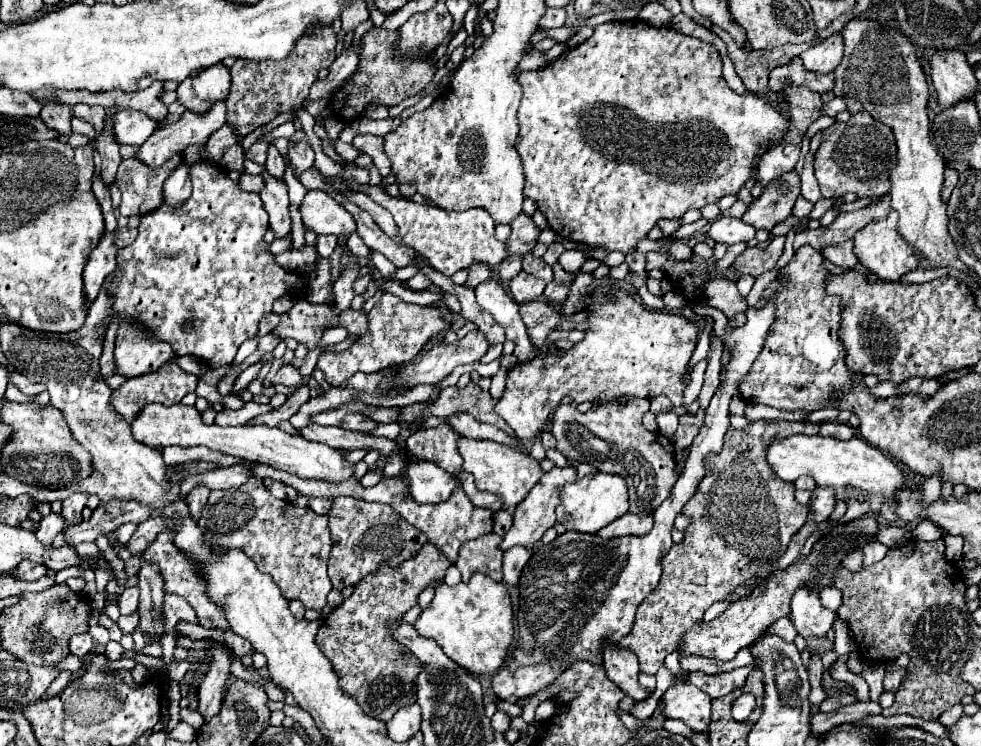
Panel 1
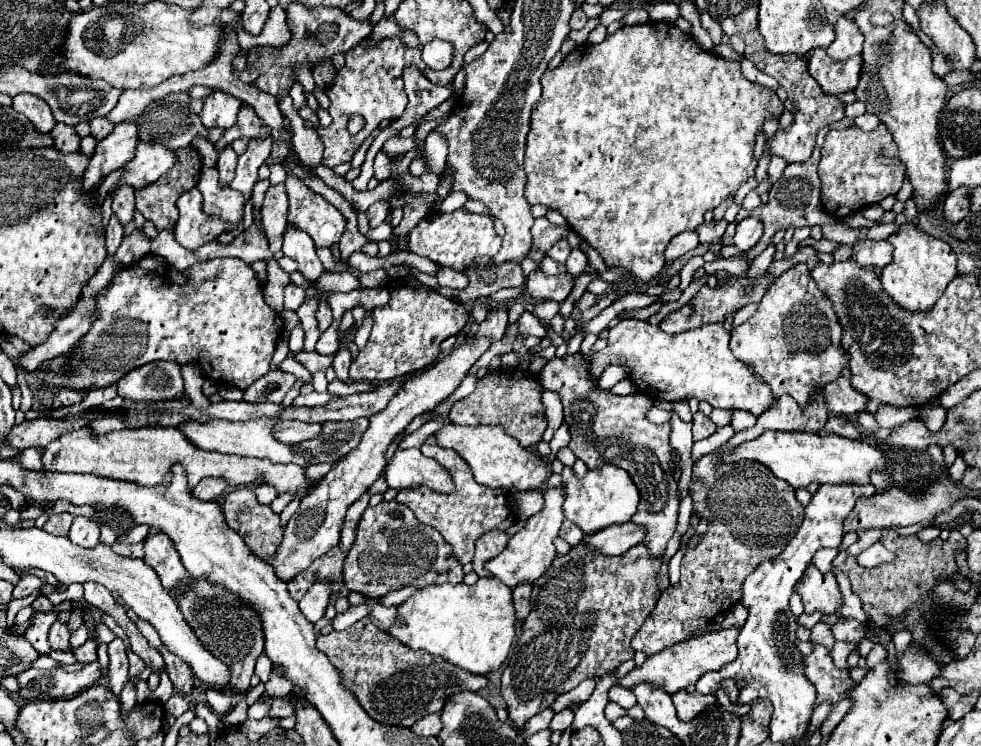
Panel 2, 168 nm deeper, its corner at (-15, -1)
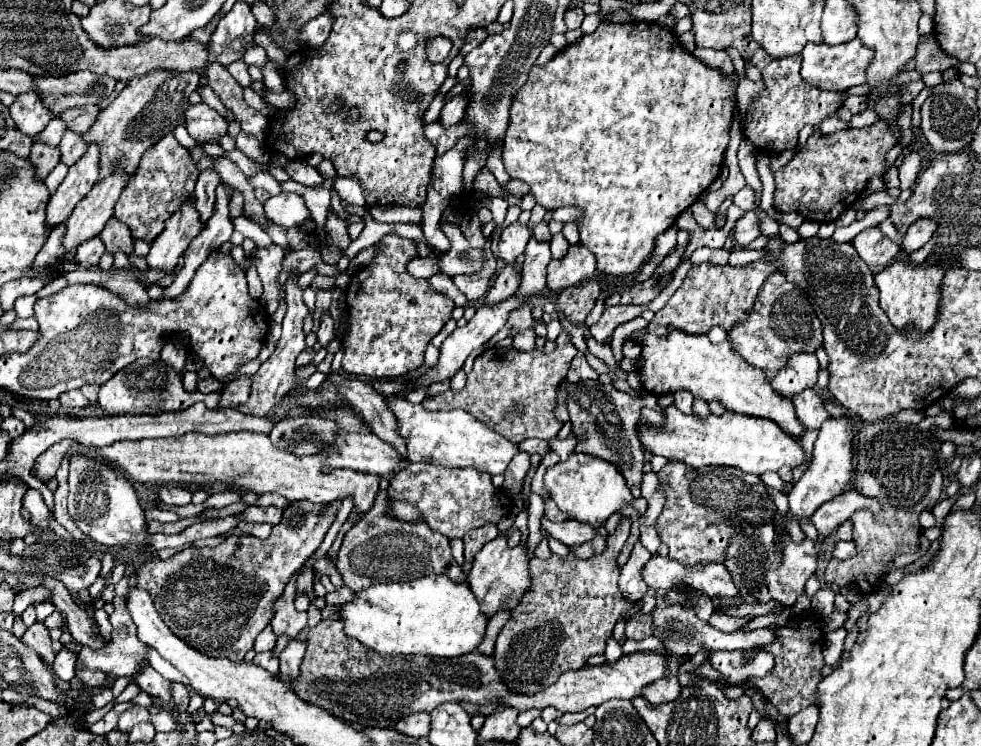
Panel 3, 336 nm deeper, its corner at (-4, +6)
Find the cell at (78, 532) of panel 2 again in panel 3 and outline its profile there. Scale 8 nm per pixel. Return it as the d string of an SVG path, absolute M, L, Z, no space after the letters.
M144 664L140 668L140 672L136 674L134 682L144 690L148 692L150 696L162 700L162 702L168 702L172 700L172 694L170 694L170 682L166 678L162 678L150 664Z

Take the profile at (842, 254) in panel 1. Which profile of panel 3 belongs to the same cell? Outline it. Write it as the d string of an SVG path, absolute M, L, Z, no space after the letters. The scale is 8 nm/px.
M868 228L862 230L854 240L852 240L858 256L868 264L868 266L876 266L882 268L886 266L898 252L900 246L896 242L892 242L890 238L886 238L880 228Z

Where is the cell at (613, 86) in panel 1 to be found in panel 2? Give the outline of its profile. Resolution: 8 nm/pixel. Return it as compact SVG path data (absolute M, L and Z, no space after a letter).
M655 21L621 27L613 35L607 35L607 39L599 45L587 43L579 49L573 49L557 69L543 73L541 85L543 95L531 111L531 129L527 135L527 149L525 149L527 201L531 205L539 203L559 211L567 219L569 227L577 231L601 255L607 269L611 267L623 269L629 277L641 283L649 283L665 267L663 253L671 237L683 231L695 231L703 223L703 215L707 209L715 209L721 201L729 197L729 193L735 193L739 185L755 173L757 161L753 157L753 145L757 129L765 123L767 117L783 111L783 103L775 91L759 83L751 83L741 75L739 61L727 61L715 53L703 51L691 35L683 33L673 23L655 23Z

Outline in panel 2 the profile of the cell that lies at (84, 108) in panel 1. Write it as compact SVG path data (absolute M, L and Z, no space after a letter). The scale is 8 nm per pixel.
M97 117L91 119L91 137L95 137L97 141L101 141L105 135L109 135L113 131L113 123L109 123L105 117Z

